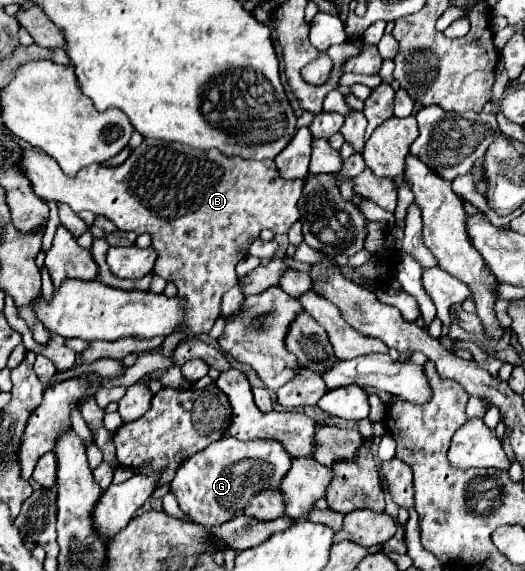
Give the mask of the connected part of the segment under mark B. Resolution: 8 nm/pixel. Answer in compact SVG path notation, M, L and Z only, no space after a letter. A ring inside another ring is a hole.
M141 143L131 155L129 159L121 165L121 167L103 167L103 165L89 165L85 167L83 171L77 173L77 177L67 177L59 165L55 163L55 159L51 159L49 155L41 155L41 153L35 153L35 151L23 151L23 169L27 171L27 177L31 179L33 183L33 191L35 195L43 197L45 201L61 201L61 203L67 203L75 213L81 213L81 211L91 211L95 215L105 215L107 219L111 219L117 229L121 231L133 231L137 235L143 235L143 233L149 233L151 235L151 247L155 249L157 253L157 261L155 261L155 275L163 277L165 281L173 281L177 285L177 293L181 297L187 299L185 303L185 309L187 309L187 321L183 325L181 331L177 331L175 335L171 335L167 341L163 341L163 353L165 355L171 355L171 351L177 347L177 343L185 337L191 337L191 335L201 335L201 333L209 333L213 323L221 317L221 299L223 295L237 283L237 273L235 273L235 265L247 257L247 249L249 245L259 237L259 233L263 229L271 229L273 233L287 233L289 227L299 221L299 209L297 209L297 203L301 199L301 191L303 191L303 179L283 179L279 175L279 169L275 167L275 161L273 159L263 159L263 161L251 161L251 159L231 159L231 157L225 157L221 155L219 151L199 151L199 149L191 149L191 147L185 147L185 145L167 145L167 143L157 143L157 145L149 145L149 143Z

